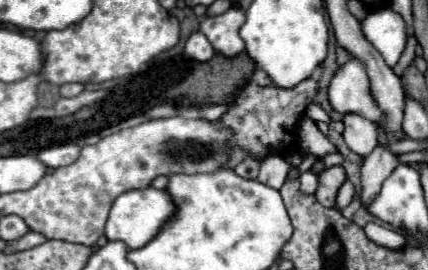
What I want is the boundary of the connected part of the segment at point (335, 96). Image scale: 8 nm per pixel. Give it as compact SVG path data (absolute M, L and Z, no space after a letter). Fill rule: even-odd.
M351 58L337 70L329 84L329 102L337 112L343 114L361 114L373 122L379 122L383 118L369 92L365 64L359 58Z

